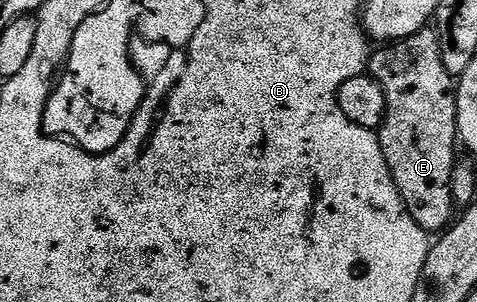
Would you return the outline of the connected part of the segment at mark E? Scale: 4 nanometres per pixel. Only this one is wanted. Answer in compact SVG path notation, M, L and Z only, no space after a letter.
M427 26L417 33L385 43L371 53L367 71L380 83L386 94L386 114L378 129L382 154L392 175L394 186L402 198L408 213L429 234L440 234L453 223L454 205L450 178L452 167L458 159L458 137L456 134L456 84L442 62L440 36L435 27Z

